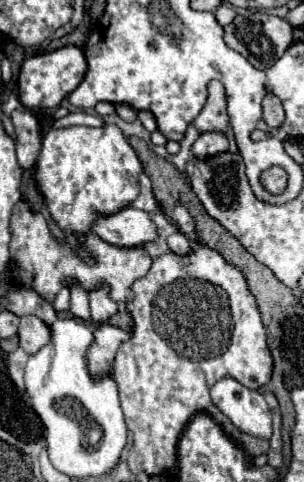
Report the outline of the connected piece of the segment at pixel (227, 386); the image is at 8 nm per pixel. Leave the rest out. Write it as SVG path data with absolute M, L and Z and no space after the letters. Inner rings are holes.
M222 378L212 386L210 396L238 430L260 438L272 436L272 416L258 390L244 388L238 380Z

